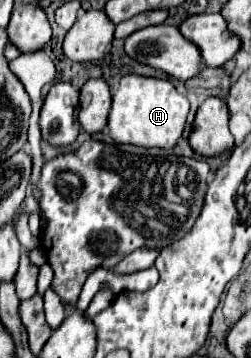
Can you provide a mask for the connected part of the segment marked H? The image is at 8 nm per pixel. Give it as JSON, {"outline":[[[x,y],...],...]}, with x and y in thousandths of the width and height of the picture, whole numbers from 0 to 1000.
{"outline":[[[506,204],[482,215],[474,249],[450,260],[434,366],[450,394],[466,399],[673,416],[713,394],[745,316],[753,316],[753,282],[745,271],[705,260],[681,226]]]}

